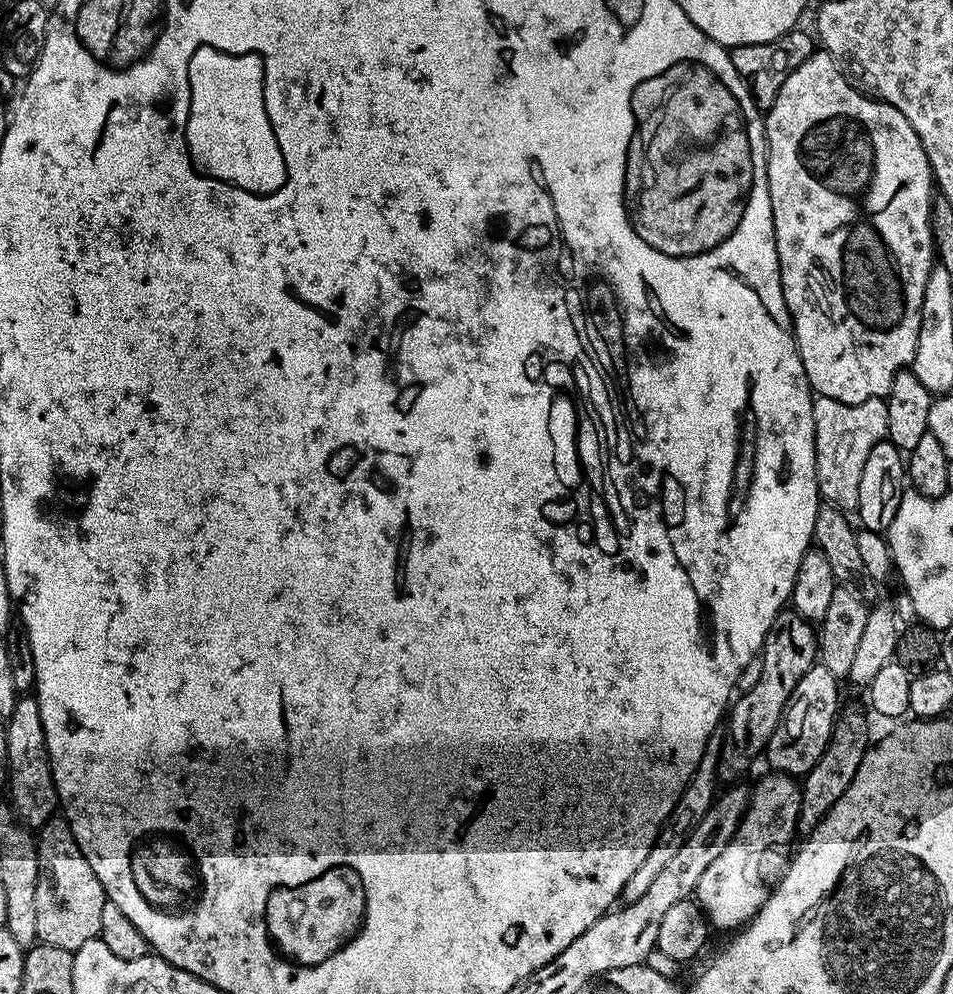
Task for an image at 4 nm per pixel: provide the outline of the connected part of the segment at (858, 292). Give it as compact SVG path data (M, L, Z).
M823 50L813 51L812 56L806 58L802 66L794 69L786 78L786 82L782 82L782 90L778 90L774 106L767 109L764 116L764 137L768 143L768 189L774 218L774 242L778 250L782 294L786 298L788 313L792 316L792 332L796 336L798 354L806 370L808 386L816 396L834 398L834 402L857 404L887 397L894 378L911 365L916 353L918 326L922 322L922 294L926 294L926 278L930 278L934 267L934 181L926 150L922 150L922 142L914 126L910 126L910 122L906 122L906 118L902 118L902 114L894 110L894 106L865 94L859 87L851 88L847 78L840 71L841 65L833 56L829 56Z

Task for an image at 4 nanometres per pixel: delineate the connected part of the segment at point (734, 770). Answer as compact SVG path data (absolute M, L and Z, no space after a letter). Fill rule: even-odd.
M781 610L774 618L764 639L764 647L758 657L760 677L748 692L740 692L735 697L726 716L726 727L720 742L720 761L716 775L721 781L736 782L740 775L765 755L770 738L788 705L790 694L802 674L810 670L818 660L818 632L813 621L804 620L797 612ZM728 724L728 729L727 728ZM725 731L725 732L724 732Z

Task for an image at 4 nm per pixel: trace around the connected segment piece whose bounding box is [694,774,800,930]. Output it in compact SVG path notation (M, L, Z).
M787 774L767 775L757 782L756 789L751 789L748 809L734 838L730 838L726 850L710 862L696 887L694 899L713 929L738 930L759 914L761 906L768 901L770 885L781 875L789 859L792 839L797 839L800 784Z

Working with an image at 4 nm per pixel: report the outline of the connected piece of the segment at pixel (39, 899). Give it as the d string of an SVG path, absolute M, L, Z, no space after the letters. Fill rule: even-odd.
M63 815L50 817L38 829L38 890L34 890L34 923L38 926L37 941L76 952L78 946L97 939L102 926L102 906L106 902L98 874L90 870L90 862L82 854Z

